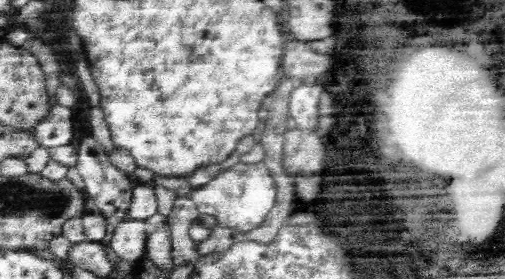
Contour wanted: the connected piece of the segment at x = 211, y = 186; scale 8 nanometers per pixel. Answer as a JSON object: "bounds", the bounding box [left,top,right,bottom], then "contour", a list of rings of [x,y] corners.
{"bounds":[190,161,276,232],"contour":[[[262,161],[252,164],[239,162],[222,170],[210,182],[190,192],[199,213],[215,216],[221,227],[236,228],[248,232],[258,228],[274,205],[276,191],[268,169]]]}

